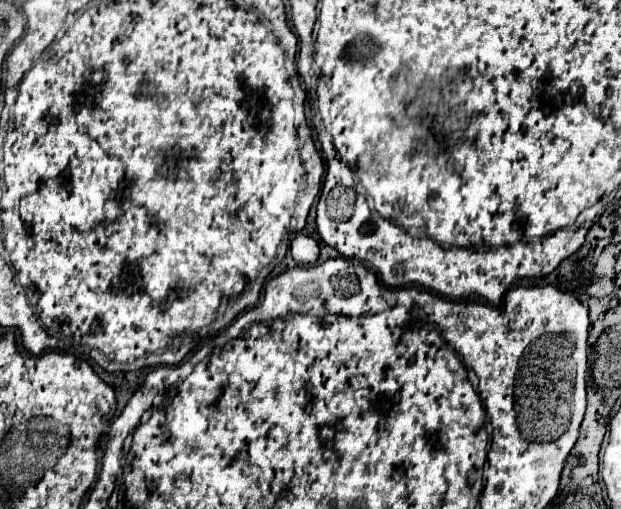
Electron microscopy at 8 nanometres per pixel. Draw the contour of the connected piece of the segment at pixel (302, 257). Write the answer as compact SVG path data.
M296 235L290 243L290 253L296 263L312 265L318 261L318 243L308 235Z

